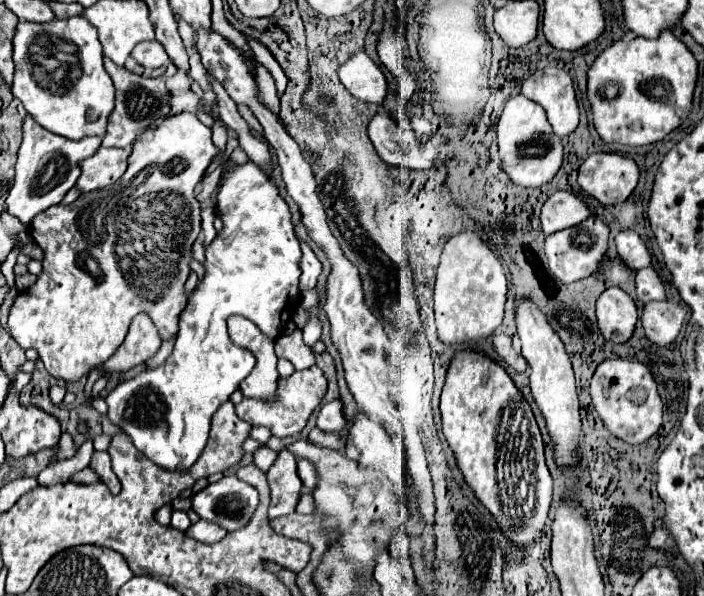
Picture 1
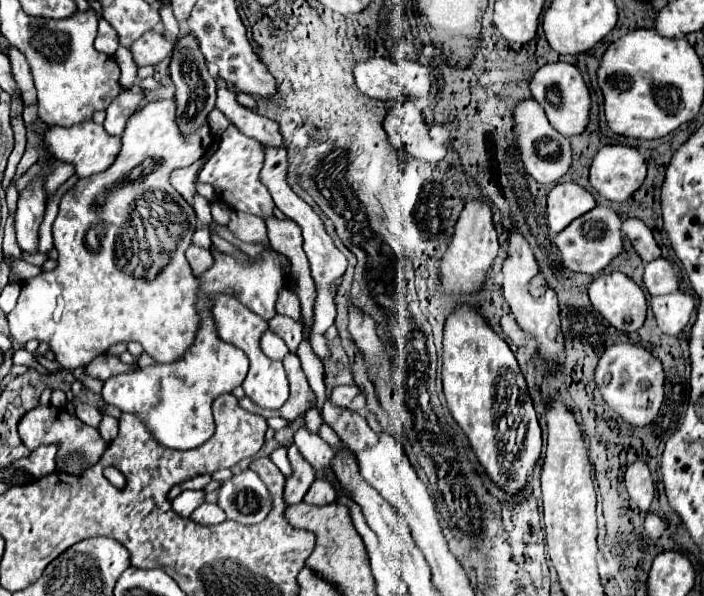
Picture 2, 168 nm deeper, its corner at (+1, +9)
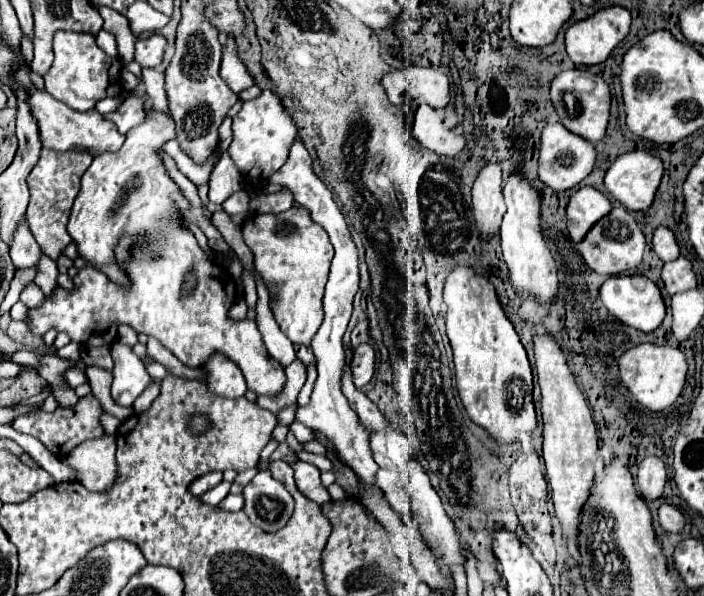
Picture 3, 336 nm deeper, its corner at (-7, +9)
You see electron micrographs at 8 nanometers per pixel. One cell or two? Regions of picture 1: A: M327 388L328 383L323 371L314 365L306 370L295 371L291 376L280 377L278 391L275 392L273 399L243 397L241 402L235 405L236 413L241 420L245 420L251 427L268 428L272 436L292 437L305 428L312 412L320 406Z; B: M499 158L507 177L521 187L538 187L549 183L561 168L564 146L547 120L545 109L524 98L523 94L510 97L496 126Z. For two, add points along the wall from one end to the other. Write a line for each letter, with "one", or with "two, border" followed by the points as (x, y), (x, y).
A: one
B: one

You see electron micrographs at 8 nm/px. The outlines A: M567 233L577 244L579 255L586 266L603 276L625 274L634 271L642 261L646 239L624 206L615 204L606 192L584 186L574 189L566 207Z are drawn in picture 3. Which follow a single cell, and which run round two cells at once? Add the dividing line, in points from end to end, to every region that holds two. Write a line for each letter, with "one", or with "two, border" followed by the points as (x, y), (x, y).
A: two, border (614, 203), (609, 211), (584, 234), (577, 244)

